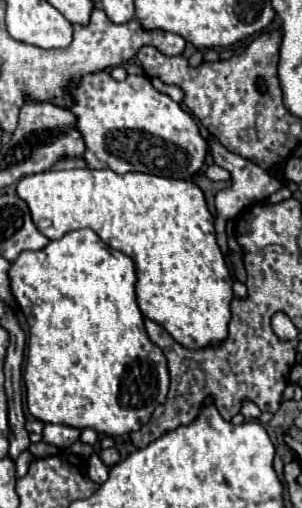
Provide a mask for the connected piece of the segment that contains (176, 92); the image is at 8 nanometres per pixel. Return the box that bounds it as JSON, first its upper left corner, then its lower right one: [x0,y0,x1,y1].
[146,75,184,103]

